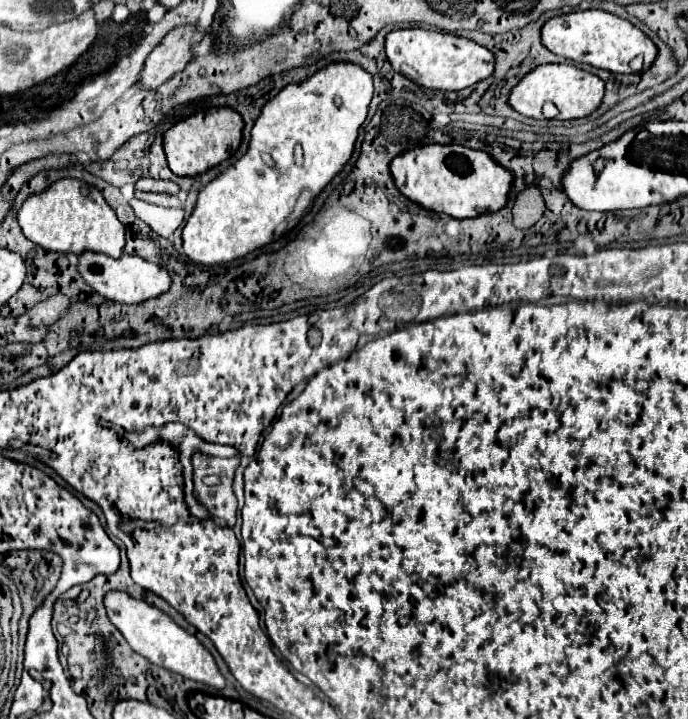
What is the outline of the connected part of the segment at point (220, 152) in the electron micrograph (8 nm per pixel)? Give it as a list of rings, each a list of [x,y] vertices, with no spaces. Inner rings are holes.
[[[215,106],[207,110],[197,110],[187,118],[177,120],[163,134],[163,148],[169,162],[169,168],[177,176],[197,176],[205,170],[217,166],[221,160],[227,160],[241,144],[243,120],[233,108]]]

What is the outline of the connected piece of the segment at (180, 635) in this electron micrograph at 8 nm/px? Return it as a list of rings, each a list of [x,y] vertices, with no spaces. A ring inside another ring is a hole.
[[[109,590],[105,594],[105,610],[111,620],[111,624],[123,634],[123,638],[129,642],[129,646],[145,656],[149,662],[163,666],[171,672],[177,672],[189,680],[203,682],[213,688],[223,688],[225,678],[219,674],[217,664],[209,650],[191,634],[187,634],[183,628],[179,628],[173,618],[169,618],[163,610],[157,610],[155,606],[147,604],[145,600],[131,598],[127,592],[121,590]]]

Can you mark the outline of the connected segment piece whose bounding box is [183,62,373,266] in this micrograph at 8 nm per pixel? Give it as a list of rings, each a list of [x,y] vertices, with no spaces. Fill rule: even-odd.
[[[331,62],[331,64],[327,64],[325,68],[321,68],[319,72],[315,72],[313,76],[309,76],[305,82],[285,86],[285,90],[281,90],[275,98],[271,98],[271,100],[265,104],[265,108],[261,108],[261,114],[257,116],[257,120],[255,120],[255,124],[253,124],[253,128],[251,128],[251,140],[249,140],[247,152],[245,152],[235,164],[231,164],[223,174],[219,174],[215,180],[211,180],[211,182],[199,192],[197,206],[195,206],[191,218],[187,220],[185,228],[183,228],[183,250],[185,250],[185,254],[187,254],[193,262],[197,262],[197,264],[213,266],[213,264],[223,264],[223,262],[231,262],[231,260],[235,260],[235,258],[241,258],[241,256],[249,254],[251,250],[261,248],[261,246],[265,246],[267,242],[271,242],[273,236],[277,234],[277,230],[289,226],[289,218],[291,218],[291,214],[293,214],[293,208],[295,208],[295,204],[297,204],[301,192],[303,192],[303,190],[309,190],[313,196],[317,196],[317,194],[331,182],[331,178],[333,178],[335,174],[339,174],[341,168],[347,164],[347,160],[349,160],[351,154],[353,154],[353,146],[355,146],[355,140],[357,140],[357,130],[359,130],[359,126],[365,122],[365,118],[367,118],[367,110],[369,110],[371,98],[373,98],[373,76],[371,76],[363,66],[353,64],[353,62]],[[265,152],[273,158],[275,168],[273,168],[273,166],[267,166],[267,164],[263,162],[261,156],[263,156]]]

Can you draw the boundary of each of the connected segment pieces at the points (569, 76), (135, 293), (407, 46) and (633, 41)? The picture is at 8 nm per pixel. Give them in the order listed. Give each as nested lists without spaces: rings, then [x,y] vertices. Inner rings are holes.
[[[545,64],[525,74],[525,78],[521,78],[521,84],[513,86],[513,90],[509,92],[507,102],[515,112],[529,118],[543,118],[541,106],[545,102],[551,102],[559,110],[557,120],[573,120],[573,118],[583,118],[593,110],[597,110],[601,104],[603,92],[605,92],[605,82],[581,68],[575,68],[569,64]]]
[[[83,252],[83,254],[79,254],[77,270],[79,270],[81,278],[97,294],[101,294],[105,300],[113,300],[113,302],[121,302],[121,304],[141,304],[147,298],[155,298],[155,296],[167,292],[171,286],[171,278],[163,266],[151,264],[151,262],[147,262],[139,256],[131,256],[131,254],[123,254],[121,258],[109,258],[109,256],[97,254],[97,252]]]
[[[393,30],[385,38],[385,54],[393,70],[419,86],[433,90],[461,90],[485,80],[495,66],[495,56],[481,44],[439,30]]]
[[[579,10],[547,20],[541,28],[541,44],[557,56],[569,58],[579,64],[603,68],[609,72],[631,72],[629,62],[635,56],[643,56],[645,68],[649,68],[657,56],[655,44],[639,28],[603,10]]]

